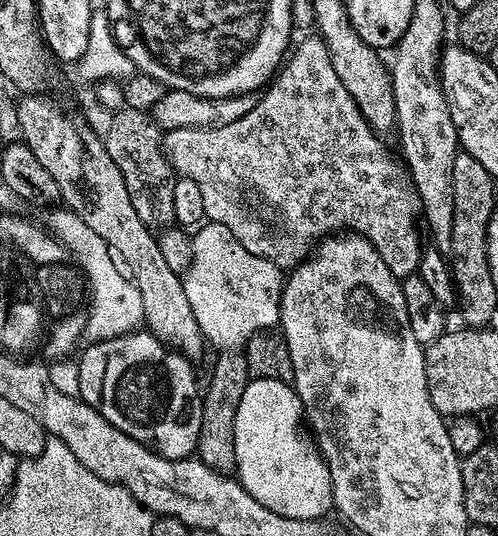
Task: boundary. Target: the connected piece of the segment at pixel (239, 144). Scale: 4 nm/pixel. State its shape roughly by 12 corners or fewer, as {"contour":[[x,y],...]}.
{"contour":[[308,35],[230,126],[169,128],[281,270],[343,230],[419,269],[412,177]]}

